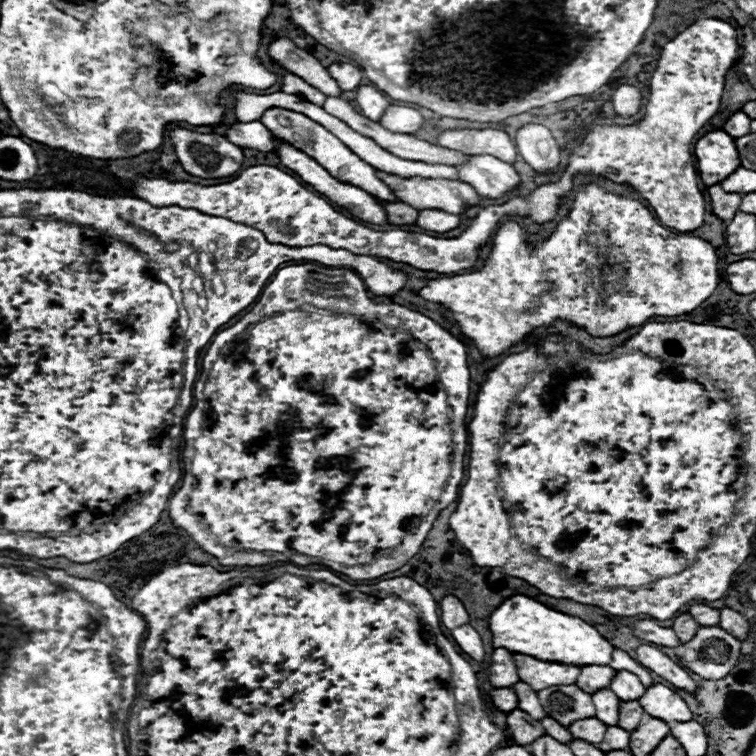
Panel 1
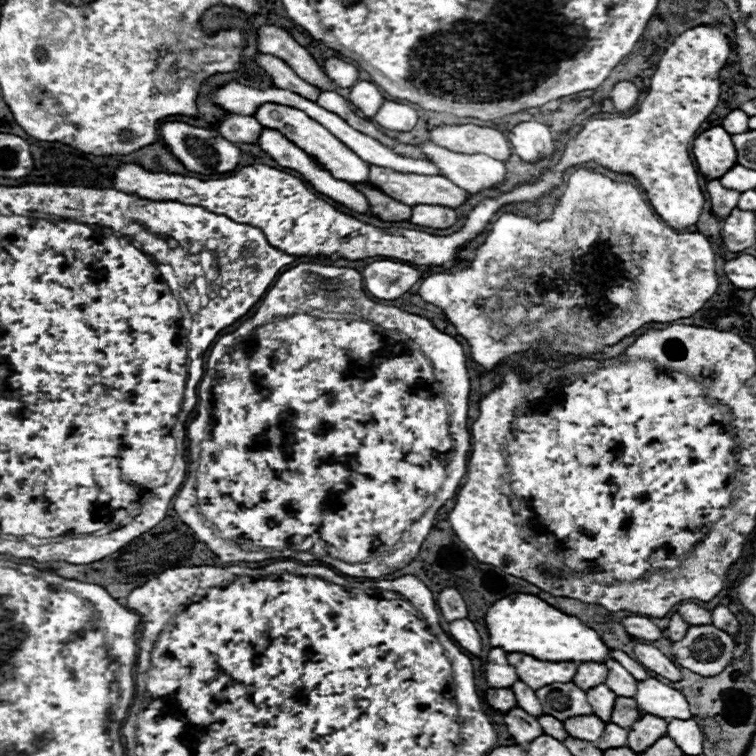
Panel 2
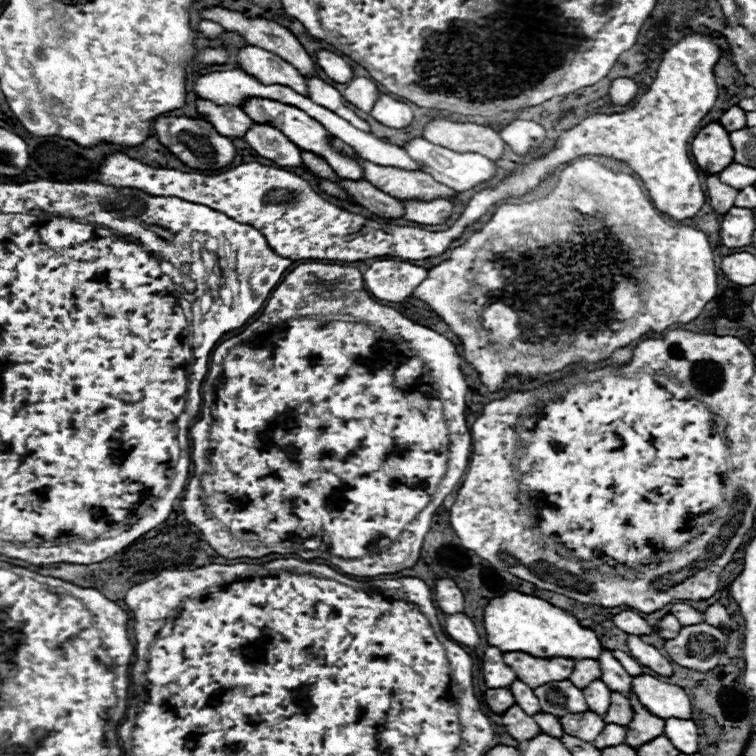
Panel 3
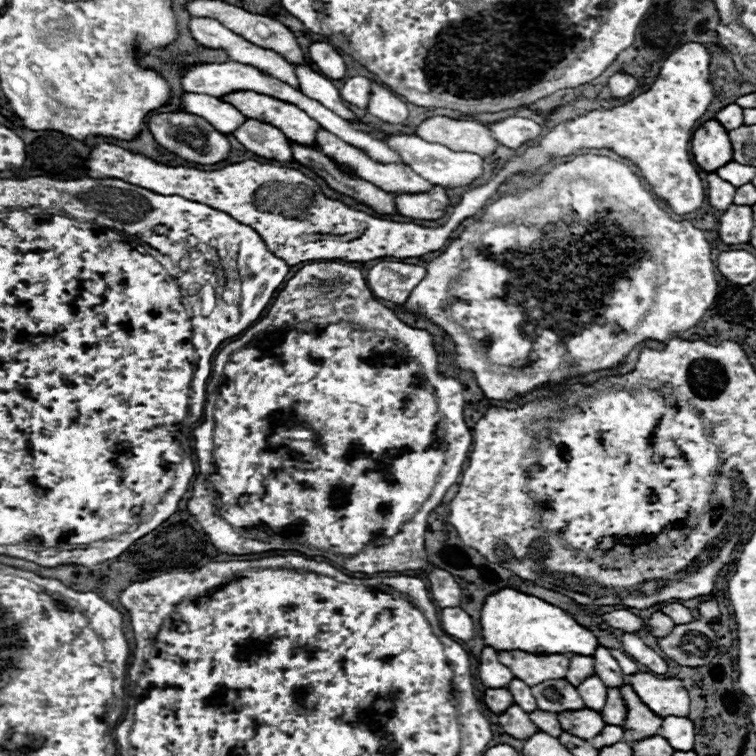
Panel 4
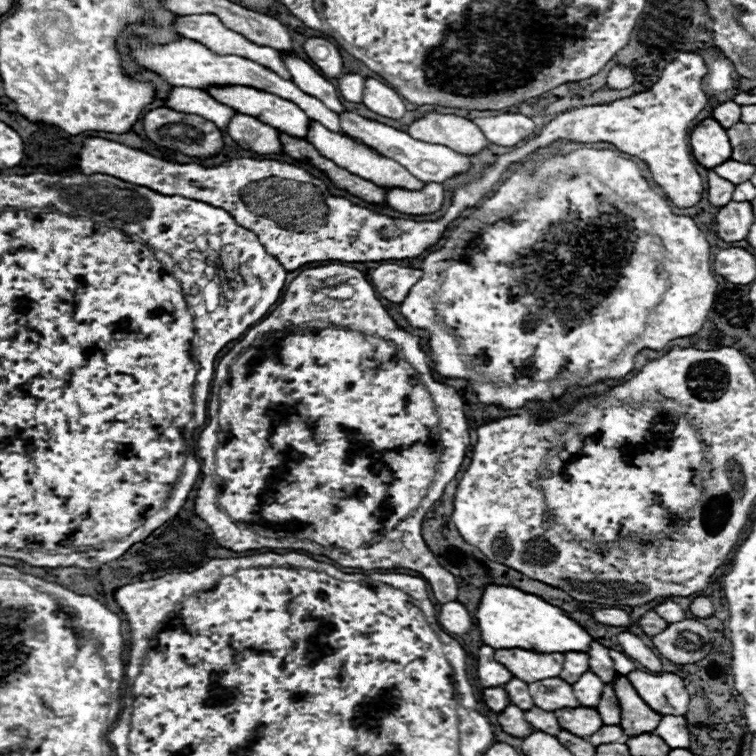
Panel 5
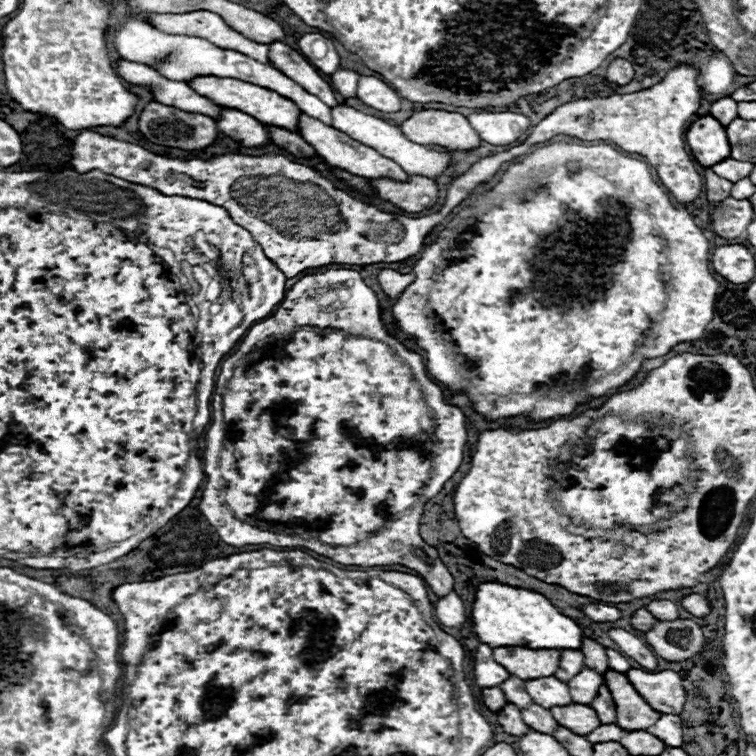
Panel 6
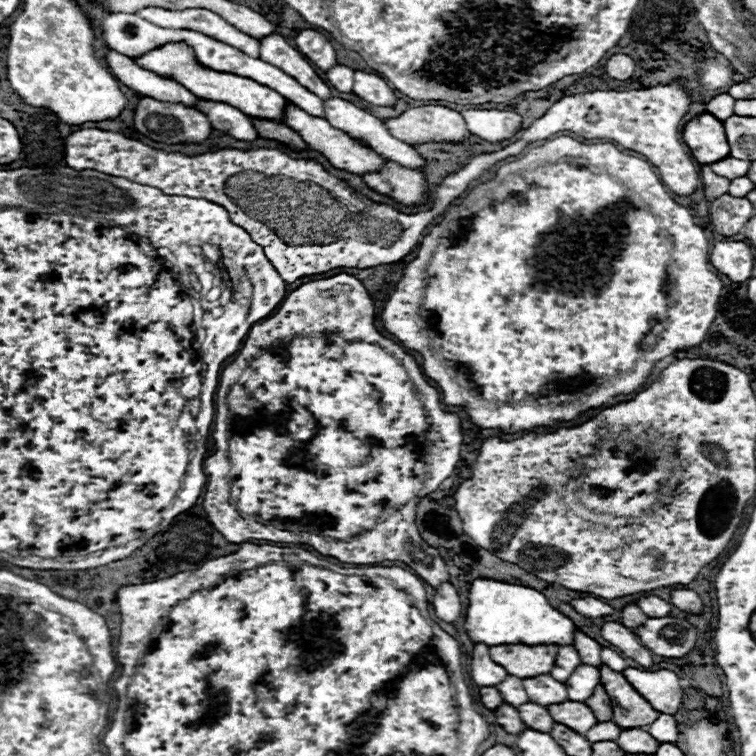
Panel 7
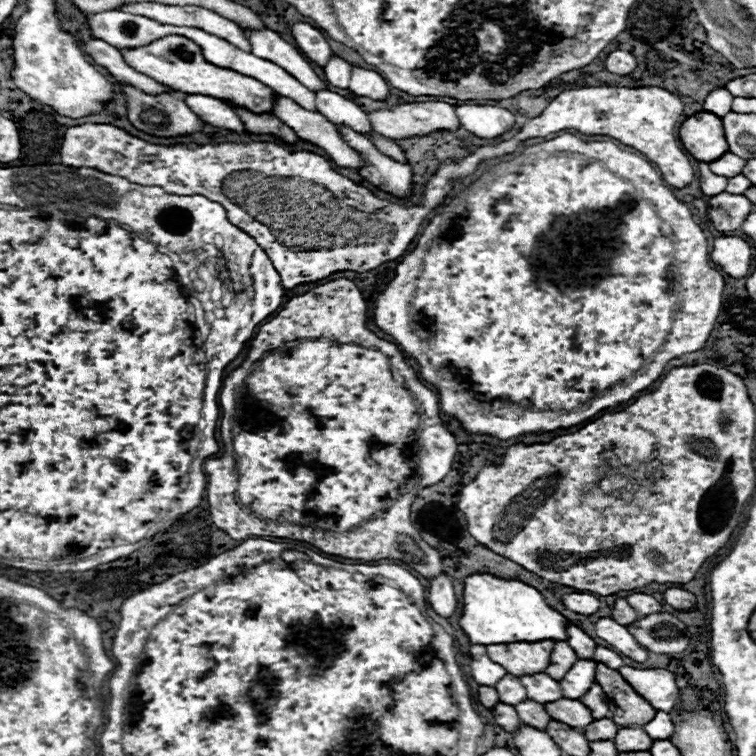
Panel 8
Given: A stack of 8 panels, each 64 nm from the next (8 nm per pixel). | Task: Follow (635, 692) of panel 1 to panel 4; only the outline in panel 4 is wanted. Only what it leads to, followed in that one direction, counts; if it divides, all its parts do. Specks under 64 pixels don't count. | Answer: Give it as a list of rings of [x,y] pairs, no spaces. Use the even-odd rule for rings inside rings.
[[[598,646],[598,650],[594,652],[594,674],[598,674],[598,678],[602,678],[606,686],[614,686],[614,688],[622,686],[622,682],[626,680],[618,662],[610,656],[610,650],[604,646]]]

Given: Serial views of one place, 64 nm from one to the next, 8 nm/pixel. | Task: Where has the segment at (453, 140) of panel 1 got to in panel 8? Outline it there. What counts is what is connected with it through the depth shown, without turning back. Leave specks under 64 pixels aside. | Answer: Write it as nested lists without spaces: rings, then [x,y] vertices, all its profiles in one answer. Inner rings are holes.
[[[412,102],[386,110],[368,112],[372,130],[388,138],[424,136],[434,130],[456,130],[460,126],[454,108],[446,102]]]

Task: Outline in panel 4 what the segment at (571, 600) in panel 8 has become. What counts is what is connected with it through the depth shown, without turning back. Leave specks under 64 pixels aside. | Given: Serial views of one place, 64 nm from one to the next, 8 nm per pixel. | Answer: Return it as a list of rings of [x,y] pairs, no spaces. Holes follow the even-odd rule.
[[[612,610],[600,616],[608,626],[618,628],[622,632],[636,632],[640,628],[644,628],[644,620],[634,616],[630,610]]]

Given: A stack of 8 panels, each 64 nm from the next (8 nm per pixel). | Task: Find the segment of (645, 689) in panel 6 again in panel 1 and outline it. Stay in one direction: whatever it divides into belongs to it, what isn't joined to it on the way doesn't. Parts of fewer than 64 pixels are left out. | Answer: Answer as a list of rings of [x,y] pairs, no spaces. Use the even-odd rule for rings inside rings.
[[[652,682],[652,686],[646,688],[646,692],[638,698],[638,702],[650,716],[658,716],[668,724],[692,720],[688,704],[680,698],[680,694],[676,694],[664,684]]]

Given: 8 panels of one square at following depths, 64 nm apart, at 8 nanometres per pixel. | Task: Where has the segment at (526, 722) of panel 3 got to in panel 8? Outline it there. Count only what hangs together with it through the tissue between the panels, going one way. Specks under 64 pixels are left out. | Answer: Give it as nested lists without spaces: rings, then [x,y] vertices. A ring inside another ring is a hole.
[[[498,702],[494,708],[492,708],[492,714],[494,714],[494,722],[498,726],[502,726],[506,732],[514,732],[522,722],[514,710],[514,706],[510,704],[504,704],[504,702]]]

